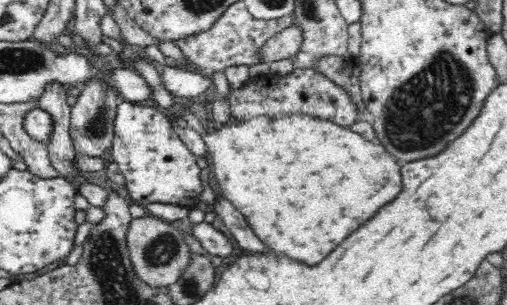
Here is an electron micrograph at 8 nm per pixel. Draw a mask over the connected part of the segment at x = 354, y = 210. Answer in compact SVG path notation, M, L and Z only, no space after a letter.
M185 111L185 119L188 121L188 127L198 132L206 143L206 147L211 154L212 164L214 167L214 176L218 180L219 188L224 188L222 194L246 216L250 228L256 232L256 236L272 250L282 252L298 262L304 262L308 266L314 266L318 262L322 262L346 236L350 236L356 228L360 228L366 220L370 220L374 216L374 212L378 212L386 202L392 202L398 192L402 190L402 176L400 176L400 166L398 160L388 154L382 144L374 144L370 140L364 140L360 134L356 134L349 127L334 123L334 121L322 120L318 117L306 115L304 113L290 113L289 115L278 115L277 117L259 116L252 117L250 120L242 122L228 122L217 131L209 132L204 125L199 121L199 117L192 112Z

